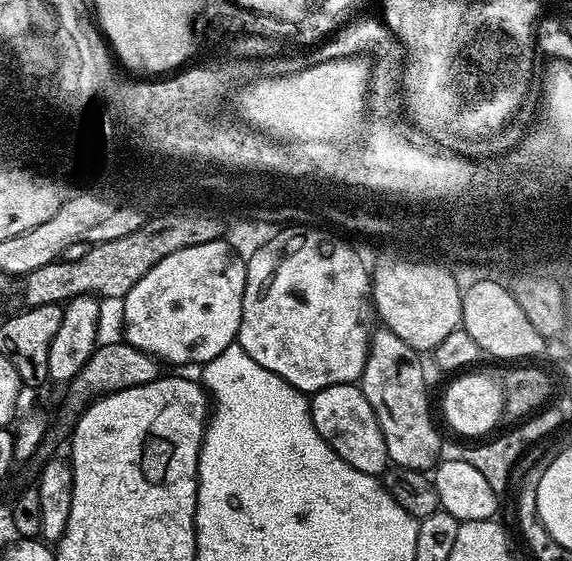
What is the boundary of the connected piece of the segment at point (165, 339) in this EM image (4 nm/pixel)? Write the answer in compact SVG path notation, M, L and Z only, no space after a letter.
M225 240L196 244L192 248L180 248L180 252L164 256L164 260L153 266L126 293L125 298L121 299L122 322L126 325L125 341L153 354L166 364L175 362L178 366L197 367L199 364L208 363L220 356L224 348L235 345L244 304L245 283L246 259L240 257Z

